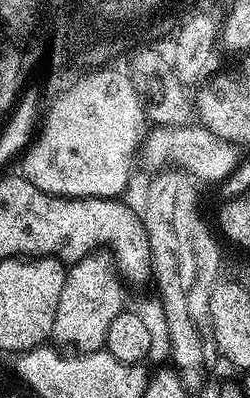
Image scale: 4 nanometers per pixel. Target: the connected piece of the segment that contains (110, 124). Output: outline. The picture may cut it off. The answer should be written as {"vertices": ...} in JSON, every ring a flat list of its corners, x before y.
{"vertices":[[114,67,99,69,95,74,83,77,76,82,73,91,59,101,57,107,46,112,45,120,53,131,53,143,39,147,37,155,29,161,21,161,21,175,41,191,53,197,113,197,122,198,127,184,131,181,131,172,135,169,135,156,139,148,144,148,149,136,147,105,141,96,138,84,129,74]]}

